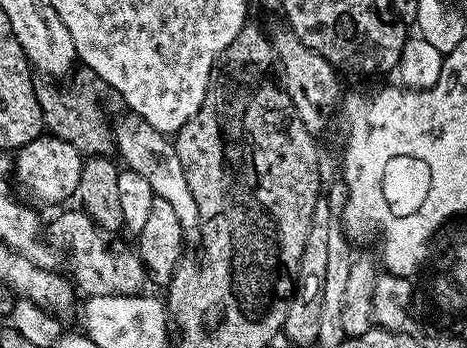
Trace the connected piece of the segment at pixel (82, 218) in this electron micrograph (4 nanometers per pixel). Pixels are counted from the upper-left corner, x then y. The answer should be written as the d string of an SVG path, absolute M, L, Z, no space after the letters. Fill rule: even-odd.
M81 208L65 210L53 223L48 223L47 234L58 238L65 245L69 253L69 270L72 281L82 295L94 298L95 296L115 296L129 294L137 296L147 283L145 265L137 255L132 245L124 246L121 242L112 242L110 235L103 231L88 217Z

